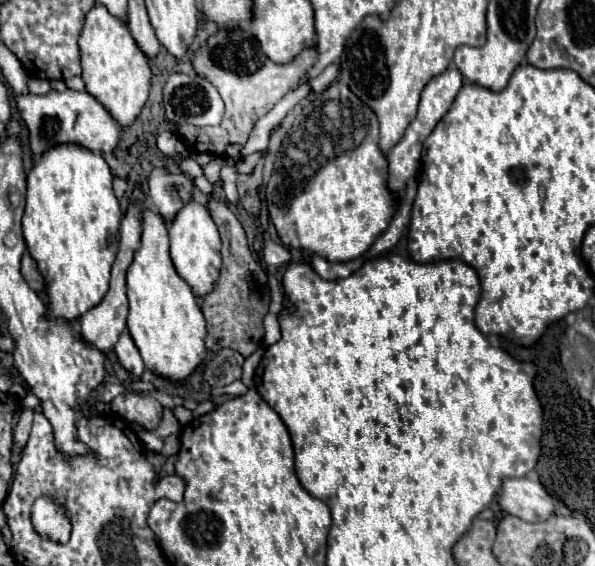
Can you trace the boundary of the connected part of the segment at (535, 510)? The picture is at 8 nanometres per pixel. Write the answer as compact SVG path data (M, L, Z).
M505 478L499 504L507 514L525 522L545 522L557 510L557 502L547 494L541 482L529 478Z

